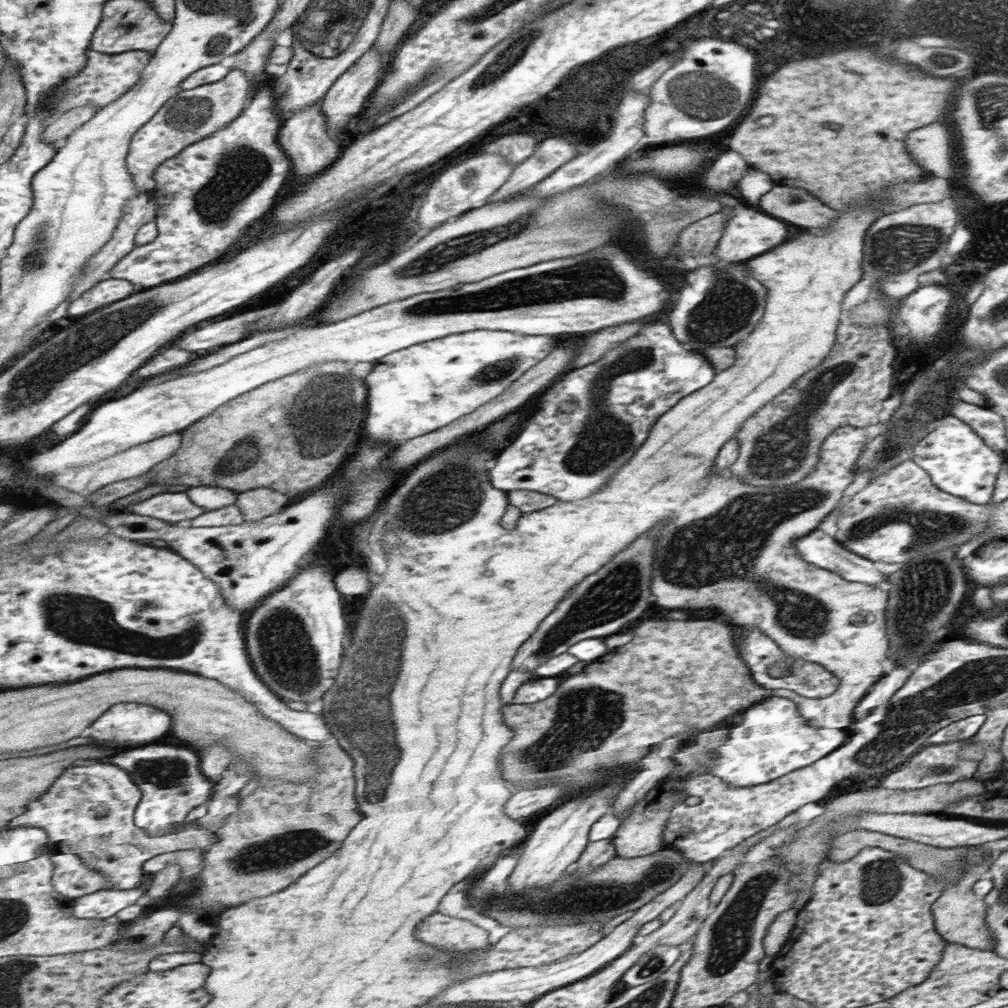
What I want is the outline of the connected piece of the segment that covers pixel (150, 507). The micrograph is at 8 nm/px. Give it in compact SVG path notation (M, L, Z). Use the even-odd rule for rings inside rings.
M186 492L158 494L146 502L132 504L126 510L134 512L134 514L154 516L154 518L160 518L160 520L166 520L172 524L178 524L182 520L194 520L206 512L202 506L194 504L194 500L190 500L190 496Z

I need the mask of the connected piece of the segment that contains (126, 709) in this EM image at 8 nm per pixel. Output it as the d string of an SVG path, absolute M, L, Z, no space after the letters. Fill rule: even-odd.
M118 704L112 710L108 710L100 720L97 720L90 732L92 732L91 738L100 742L108 742L105 746L118 746L128 751L162 743L164 736L168 736L170 730L172 730L172 718L170 716L160 718L158 708L146 706L146 704Z

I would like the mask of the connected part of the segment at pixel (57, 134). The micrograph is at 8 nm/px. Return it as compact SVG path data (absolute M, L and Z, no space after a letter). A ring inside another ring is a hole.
M96 106L80 107L63 114L54 124L50 124L46 129L46 142L54 142L57 146L67 144L68 138L82 128L84 124L90 122L99 111Z

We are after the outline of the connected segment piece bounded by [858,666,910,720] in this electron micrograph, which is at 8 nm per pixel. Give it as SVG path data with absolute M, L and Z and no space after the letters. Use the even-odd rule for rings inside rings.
M894 666L894 670L878 681L878 686L874 686L874 690L870 690L870 694L866 694L866 702L862 702L862 706L858 706L858 720L866 718L868 712L874 710L878 704L888 702L892 698L892 694L896 693L898 688L902 688L902 684L906 684L908 676L910 676L908 668Z

